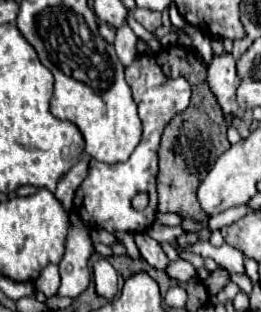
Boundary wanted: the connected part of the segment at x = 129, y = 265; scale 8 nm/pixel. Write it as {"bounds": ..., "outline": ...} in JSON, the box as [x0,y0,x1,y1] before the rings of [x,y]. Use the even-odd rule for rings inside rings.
{"bounds":[109,257,151,281],"outline":[[[109,257],[109,263],[117,269],[117,273],[121,275],[121,281],[129,279],[131,275],[137,275],[141,271],[145,273],[151,273],[151,265],[147,265],[145,261],[139,261],[139,259],[131,259],[131,257]]]}

